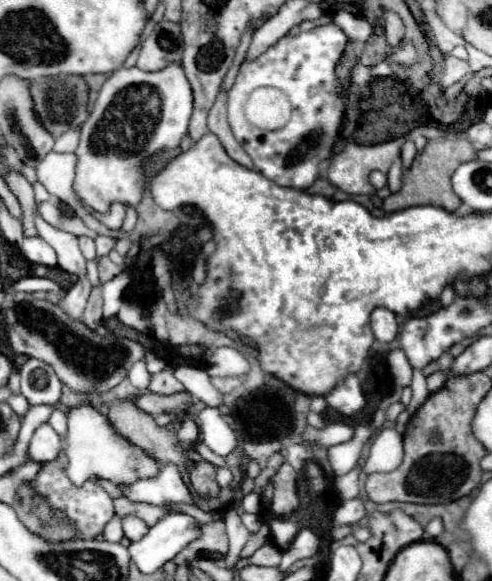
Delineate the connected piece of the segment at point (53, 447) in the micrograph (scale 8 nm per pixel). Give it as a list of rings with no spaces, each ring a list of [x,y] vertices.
[[[39,425],[29,443],[29,457],[37,463],[53,461],[61,449],[61,437],[47,425]]]

